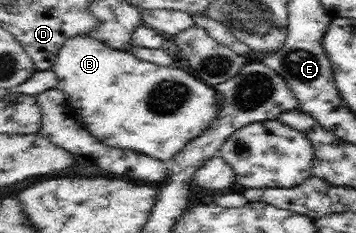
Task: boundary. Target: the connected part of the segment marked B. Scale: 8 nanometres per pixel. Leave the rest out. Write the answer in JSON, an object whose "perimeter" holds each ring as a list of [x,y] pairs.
{"perimeter":[[[89,32],[68,39],[67,45],[60,51],[56,71],[61,83],[60,88],[68,92],[68,95],[71,96],[72,107],[75,107],[76,111],[80,111],[80,115],[84,115],[84,121],[88,123],[92,134],[95,134],[102,142],[106,142],[109,146],[116,146],[116,148],[124,148],[126,150],[128,148],[130,150],[140,150],[141,154],[148,154],[153,158],[172,163],[174,158],[178,157],[176,154],[183,153],[184,148],[188,144],[191,144],[194,138],[204,136],[220,120],[222,102],[216,87],[207,84],[203,79],[190,74],[190,72],[186,72],[186,70],[178,66],[162,66],[155,62],[146,61],[132,51],[118,50],[116,47],[110,46],[107,42],[96,38],[95,35],[89,34]]]}

